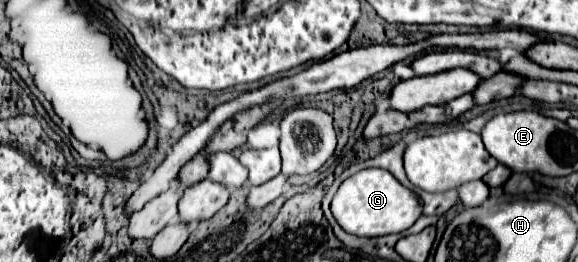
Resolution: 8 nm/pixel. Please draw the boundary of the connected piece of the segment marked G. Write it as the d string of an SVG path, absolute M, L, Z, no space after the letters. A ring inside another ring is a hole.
M367 168L367 170L353 174L339 186L331 202L331 212L337 224L345 232L355 234L355 236L377 238L377 236L399 234L399 232L409 230L421 216L421 200L413 190L403 186L389 172Z

